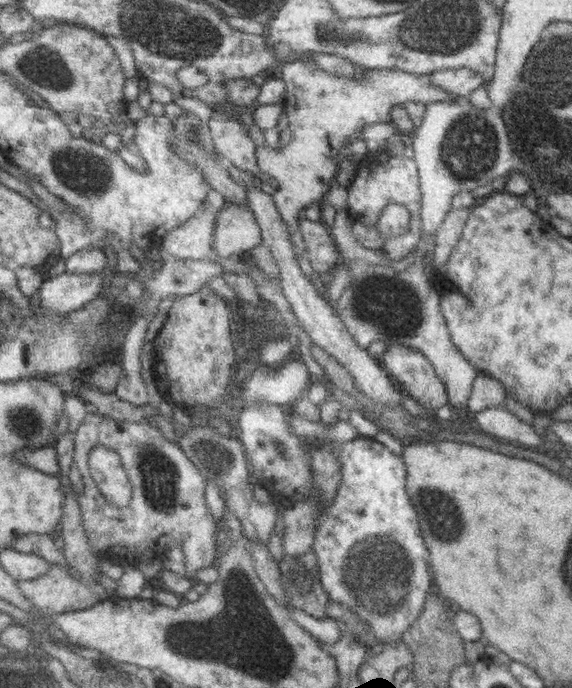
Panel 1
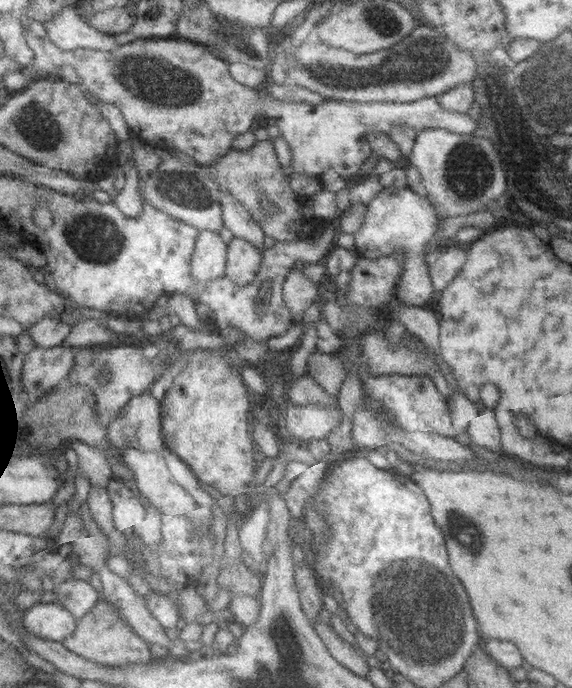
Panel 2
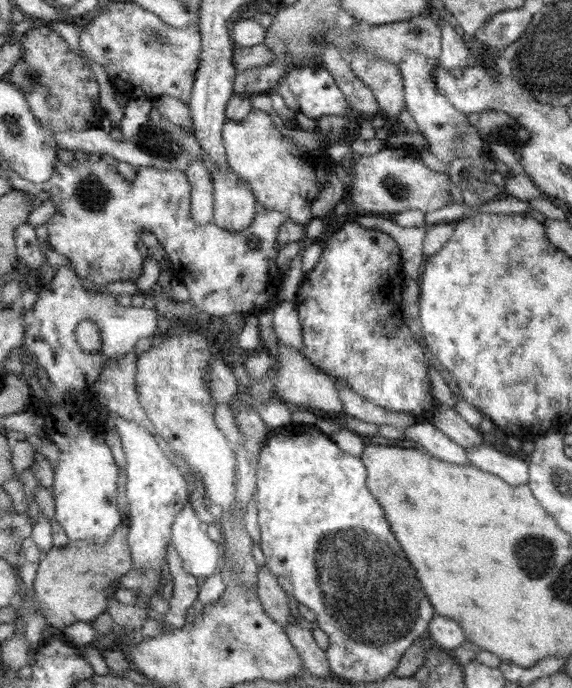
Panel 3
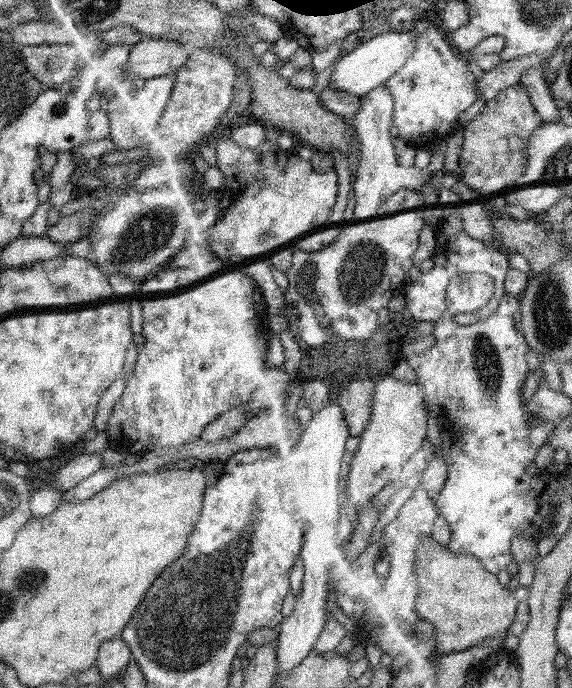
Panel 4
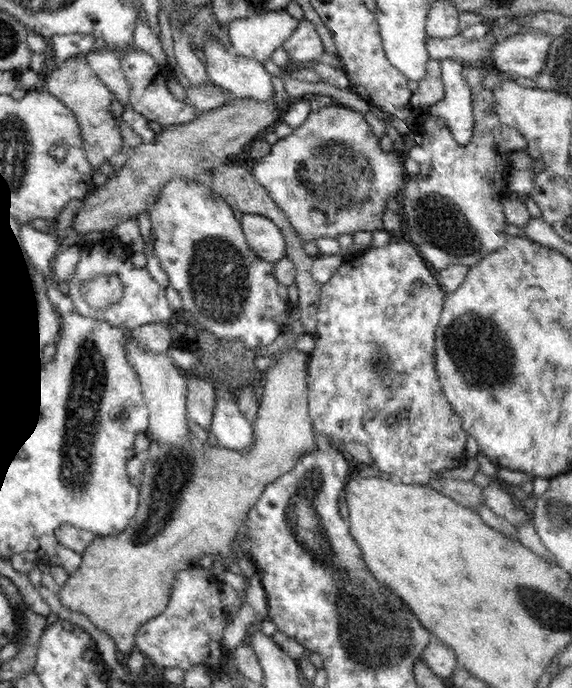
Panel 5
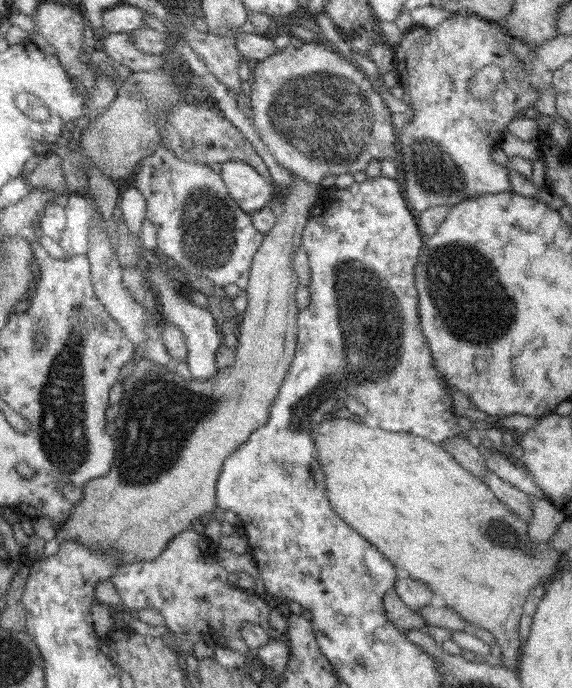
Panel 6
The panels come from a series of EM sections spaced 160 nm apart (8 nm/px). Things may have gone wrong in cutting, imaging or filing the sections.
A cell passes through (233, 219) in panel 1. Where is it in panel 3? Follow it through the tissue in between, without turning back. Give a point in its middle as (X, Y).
(235, 208)

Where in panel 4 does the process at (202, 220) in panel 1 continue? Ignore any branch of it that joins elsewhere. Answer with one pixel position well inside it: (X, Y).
(377, 174)

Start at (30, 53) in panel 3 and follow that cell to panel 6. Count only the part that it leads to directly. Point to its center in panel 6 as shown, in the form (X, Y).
(58, 23)

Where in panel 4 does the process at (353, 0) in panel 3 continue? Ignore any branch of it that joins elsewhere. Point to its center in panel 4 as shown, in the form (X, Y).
(150, 57)

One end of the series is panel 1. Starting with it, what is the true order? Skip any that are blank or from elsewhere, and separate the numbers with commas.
1, 2, 3, 4, 5, 6

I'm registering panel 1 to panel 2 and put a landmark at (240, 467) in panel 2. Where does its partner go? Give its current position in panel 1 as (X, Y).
(225, 419)

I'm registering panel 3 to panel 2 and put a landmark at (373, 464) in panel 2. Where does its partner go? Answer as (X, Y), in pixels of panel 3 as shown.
(332, 436)

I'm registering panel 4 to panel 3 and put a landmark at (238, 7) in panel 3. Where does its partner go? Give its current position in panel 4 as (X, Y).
(320, 51)

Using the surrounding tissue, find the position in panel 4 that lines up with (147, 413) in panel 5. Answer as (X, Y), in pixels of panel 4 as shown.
(424, 413)

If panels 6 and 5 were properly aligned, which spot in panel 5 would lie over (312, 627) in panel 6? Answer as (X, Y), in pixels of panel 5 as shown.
(325, 682)

